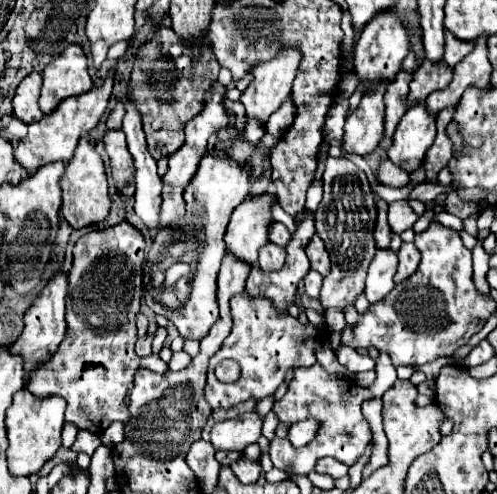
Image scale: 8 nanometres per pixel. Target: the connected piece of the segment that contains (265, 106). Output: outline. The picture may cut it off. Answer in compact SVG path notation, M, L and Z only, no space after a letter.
M287 47L271 61L253 67L255 81L241 93L241 103L249 117L267 121L269 115L279 109L281 101L291 95L291 85L301 57L299 47Z

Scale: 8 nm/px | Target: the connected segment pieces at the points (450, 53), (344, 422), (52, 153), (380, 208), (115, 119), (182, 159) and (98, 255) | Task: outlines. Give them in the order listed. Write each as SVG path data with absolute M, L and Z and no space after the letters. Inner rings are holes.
M447 33L447 45L445 45L445 63L449 67L455 67L459 61L463 61L465 55L469 55L473 51L475 43L471 41L455 41L455 37L451 37L451 33Z
M379 353L375 373L377 373L377 377L369 387L357 387L353 381L347 381L347 379L327 373L319 363L315 363L313 367L307 367L307 369L295 369L295 375L289 383L289 391L285 393L285 397L281 401L275 403L273 409L279 417L279 421L285 425L293 425L295 421L315 417L315 419L323 421L323 429L319 429L319 437L315 437L315 441L311 441L311 445L305 445L303 449L295 449L287 439L275 437L269 443L269 455L271 455L273 465L277 469L293 473L293 475L309 473L309 471L305 471L305 465L307 463L313 465L321 457L335 457L337 461L341 461L345 465L353 465L363 455L365 447L371 441L371 429L369 429L369 423L365 421L365 417L361 415L361 403L365 399L381 397L397 379L395 367L391 365L391 359L387 357L387 353Z
M109 75L101 87L91 89L91 93L83 93L79 97L69 97L59 105L59 109L51 117L43 117L41 121L35 121L29 125L29 133L15 149L15 161L27 171L27 175L33 175L39 167L55 163L55 161L71 161L71 155L79 143L81 137L87 137L89 131L99 123L101 115L107 109L107 101L113 89L113 77Z
M377 201L377 227L375 227L375 241L377 249L389 249L391 243L391 227L387 223L387 203Z
M119 101L117 105L115 105L115 109L109 113L109 117L107 117L107 129L121 129L121 119L123 119L123 103Z
M215 81L211 85L211 89L207 91L207 95L205 95L205 107L203 107L203 111L199 115L195 115L191 121L187 121L187 125L185 125L185 143L169 157L169 171L163 177L163 183L179 185L179 187L189 185L191 177L195 175L195 169L199 167L199 157L203 157L203 153L207 151L209 137L215 133L215 129L219 129L223 125L229 125L227 113L223 109L223 97L225 97L225 87L219 81Z
M119 223L103 231L89 231L77 241L73 249L73 267L69 271L65 339L51 361L31 373L31 381L27 385L35 397L63 397L67 401L65 421L95 435L101 435L113 421L127 423L131 419L125 397L139 367L147 367L155 373L167 371L167 363L161 361L157 353L141 359L133 351L137 341L135 315L139 313L143 295L143 249L143 235L129 223ZM69 333L81 333L77 335L71 351ZM69 375L73 377L73 393L69 391Z

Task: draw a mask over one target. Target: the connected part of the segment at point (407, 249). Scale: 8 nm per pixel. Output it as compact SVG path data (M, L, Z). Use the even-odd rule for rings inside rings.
M403 243L397 257L399 257L399 267L397 267L397 273L395 273L395 283L401 283L401 281L405 281L407 277L411 277L415 273L421 255L415 249L413 243Z

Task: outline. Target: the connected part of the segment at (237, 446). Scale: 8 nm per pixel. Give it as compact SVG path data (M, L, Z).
M249 411L237 419L215 423L215 427L211 429L211 443L215 449L243 451L247 445L259 439L261 427L263 427L263 419L259 417L259 413Z

